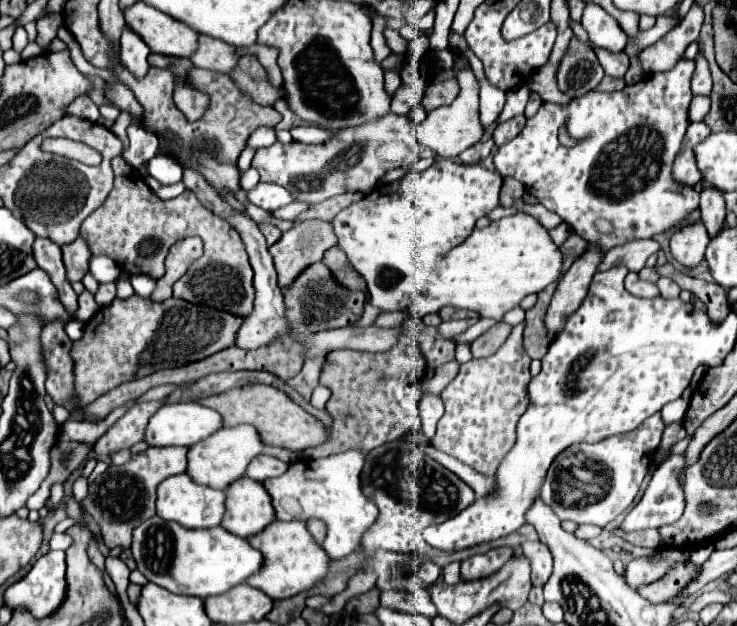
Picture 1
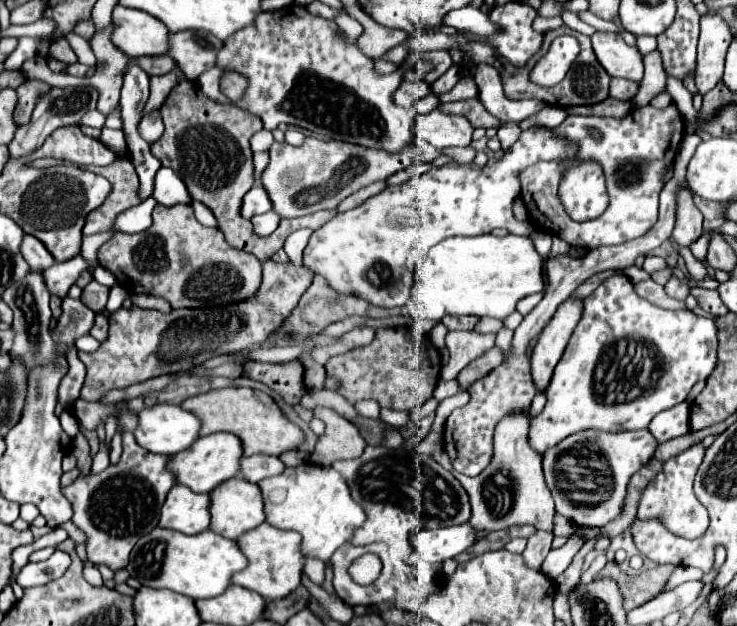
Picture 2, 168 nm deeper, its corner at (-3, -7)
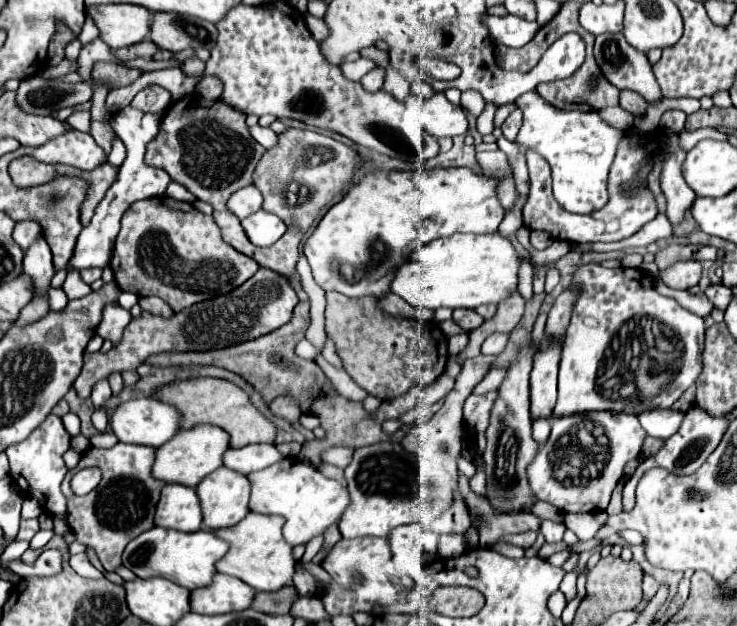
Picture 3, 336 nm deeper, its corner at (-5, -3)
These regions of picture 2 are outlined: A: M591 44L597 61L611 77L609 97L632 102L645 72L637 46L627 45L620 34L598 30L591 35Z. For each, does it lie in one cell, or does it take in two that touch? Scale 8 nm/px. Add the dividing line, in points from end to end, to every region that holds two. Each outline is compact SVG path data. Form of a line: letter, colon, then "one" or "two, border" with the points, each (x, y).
A: two, border (611, 78), (621, 77), (638, 83)

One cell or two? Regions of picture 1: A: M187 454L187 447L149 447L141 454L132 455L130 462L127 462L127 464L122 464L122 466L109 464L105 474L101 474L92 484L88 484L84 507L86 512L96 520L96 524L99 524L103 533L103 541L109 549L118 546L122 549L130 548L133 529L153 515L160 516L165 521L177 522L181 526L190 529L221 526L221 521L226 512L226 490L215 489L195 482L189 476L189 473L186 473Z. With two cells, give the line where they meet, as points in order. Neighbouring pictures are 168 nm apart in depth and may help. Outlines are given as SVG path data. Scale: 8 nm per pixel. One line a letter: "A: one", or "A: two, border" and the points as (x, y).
A: two, border (185, 472), (182, 471), (169, 475), (156, 486), (156, 514)

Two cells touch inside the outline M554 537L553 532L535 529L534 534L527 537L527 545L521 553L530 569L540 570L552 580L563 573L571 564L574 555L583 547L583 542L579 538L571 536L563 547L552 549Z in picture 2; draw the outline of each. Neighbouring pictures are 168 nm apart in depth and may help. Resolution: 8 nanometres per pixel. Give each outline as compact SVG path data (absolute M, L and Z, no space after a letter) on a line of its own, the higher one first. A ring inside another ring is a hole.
M535 529L534 534L527 537L527 545L522 554L524 562L530 569L539 570L542 562L546 560L548 552L551 551L553 532Z
M569 537L568 542L563 547L551 548L546 560L540 566L540 572L555 580L571 564L574 555L579 552L581 547L583 547L583 542L579 538Z

